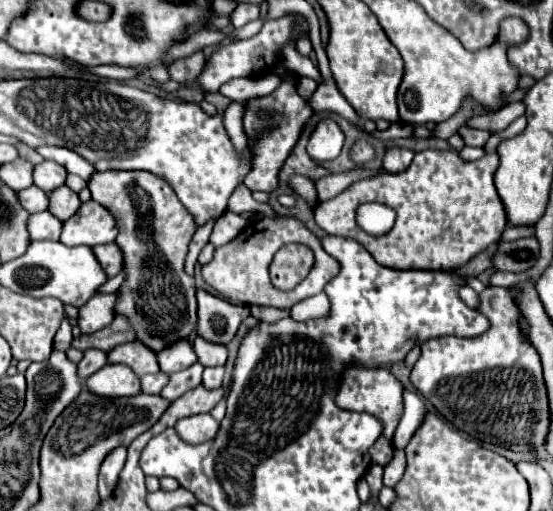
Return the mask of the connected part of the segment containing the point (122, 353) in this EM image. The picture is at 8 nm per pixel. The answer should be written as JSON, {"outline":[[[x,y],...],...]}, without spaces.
{"outline":[[[139,341],[123,343],[115,349],[111,349],[109,351],[109,363],[129,365],[137,377],[143,377],[147,373],[159,373],[157,355],[151,349],[143,347],[143,343],[139,343]]]}

